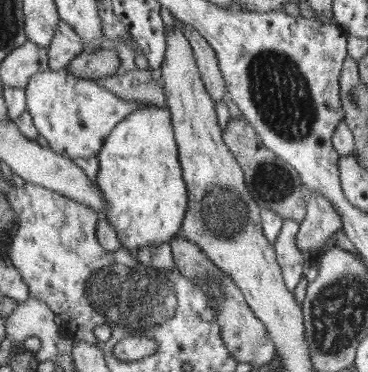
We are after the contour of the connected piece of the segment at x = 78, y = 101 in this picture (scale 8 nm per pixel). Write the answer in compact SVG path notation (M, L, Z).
M48 69L46 72L39 73L31 78L25 90L26 111L31 114L39 135L47 140L49 147L55 153L63 154L72 159L90 158L93 155L97 157L101 151L101 146L103 146L104 139L111 134L117 123L123 121L133 110L141 106L151 106L151 103L148 102L125 101L101 86L97 81L69 75L66 69L59 71Z

